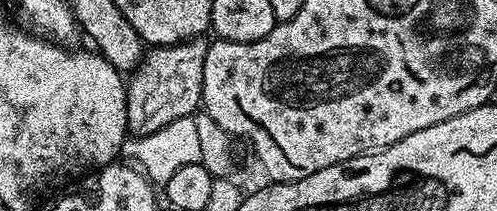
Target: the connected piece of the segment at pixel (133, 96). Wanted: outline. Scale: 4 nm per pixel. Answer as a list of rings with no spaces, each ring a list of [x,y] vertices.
[[[197,36],[185,43],[150,48],[130,74],[125,97],[125,119],[131,135],[141,138],[173,121],[190,118],[202,104],[203,66],[208,40]]]

